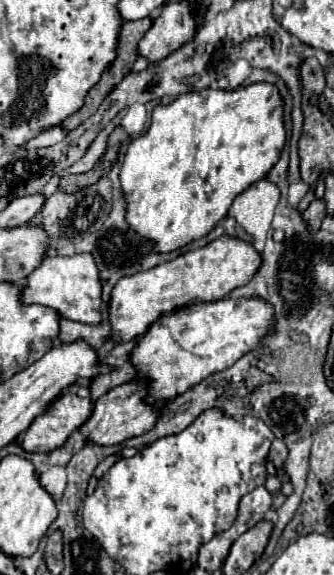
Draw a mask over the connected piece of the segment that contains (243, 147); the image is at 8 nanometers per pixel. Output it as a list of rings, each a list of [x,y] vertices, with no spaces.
[[[255,83],[235,91],[205,89],[201,93],[179,95],[171,105],[157,105],[147,133],[129,143],[119,173],[127,223],[139,237],[153,243],[155,253],[177,251],[205,237],[227,215],[233,199],[269,173],[283,145],[283,101],[279,91],[267,83]]]

